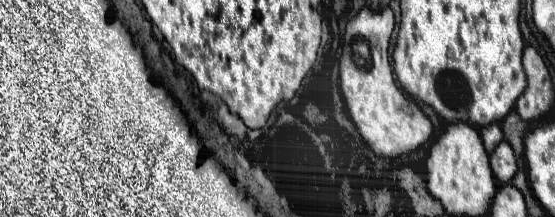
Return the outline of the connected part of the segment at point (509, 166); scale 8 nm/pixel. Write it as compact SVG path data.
M506 140L490 154L490 166L492 166L494 176L504 184L508 184L512 180L512 176L516 174L514 152Z

